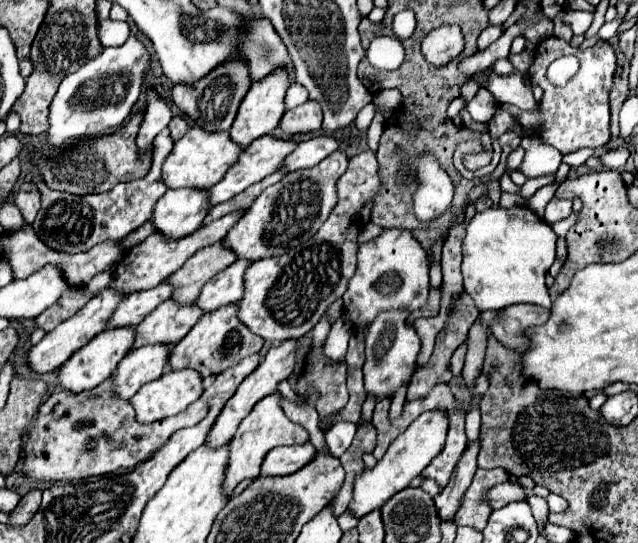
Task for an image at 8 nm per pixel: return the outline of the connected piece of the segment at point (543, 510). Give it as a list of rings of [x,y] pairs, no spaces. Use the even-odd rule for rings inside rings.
[[[529,496],[529,498],[527,498],[527,504],[531,506],[531,510],[533,510],[533,516],[535,516],[537,524],[545,526],[547,516],[549,516],[549,506],[547,506],[547,502],[543,502],[543,498],[541,498],[541,496]]]

